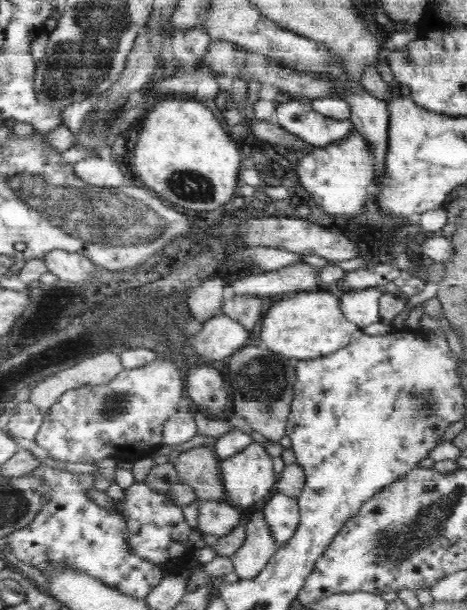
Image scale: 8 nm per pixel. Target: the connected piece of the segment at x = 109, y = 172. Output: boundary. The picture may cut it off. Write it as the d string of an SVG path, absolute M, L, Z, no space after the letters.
M88 156L74 164L75 176L91 187L121 187L125 175L119 165L105 156Z

